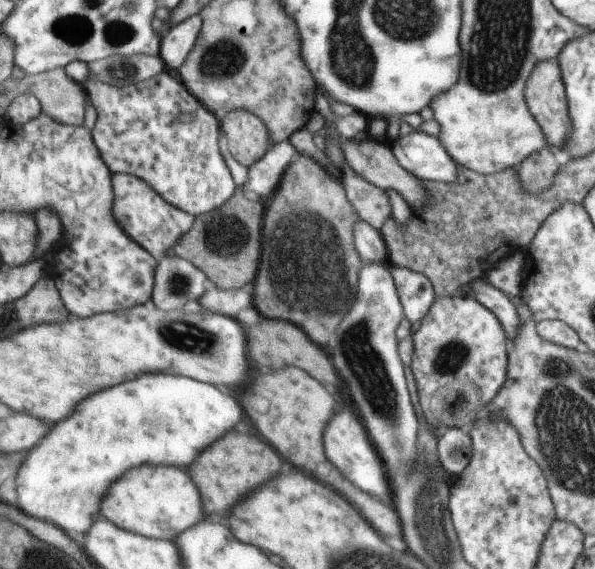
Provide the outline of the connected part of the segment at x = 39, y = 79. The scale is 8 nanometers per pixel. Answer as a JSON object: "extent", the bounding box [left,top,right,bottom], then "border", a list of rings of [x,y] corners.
{"extent":[20,68,89,124],"border":[[[57,68],[38,74],[26,74],[20,81],[23,94],[35,94],[54,120],[71,124],[83,123],[85,105],[89,101],[86,89],[66,72],[65,68]]]}

